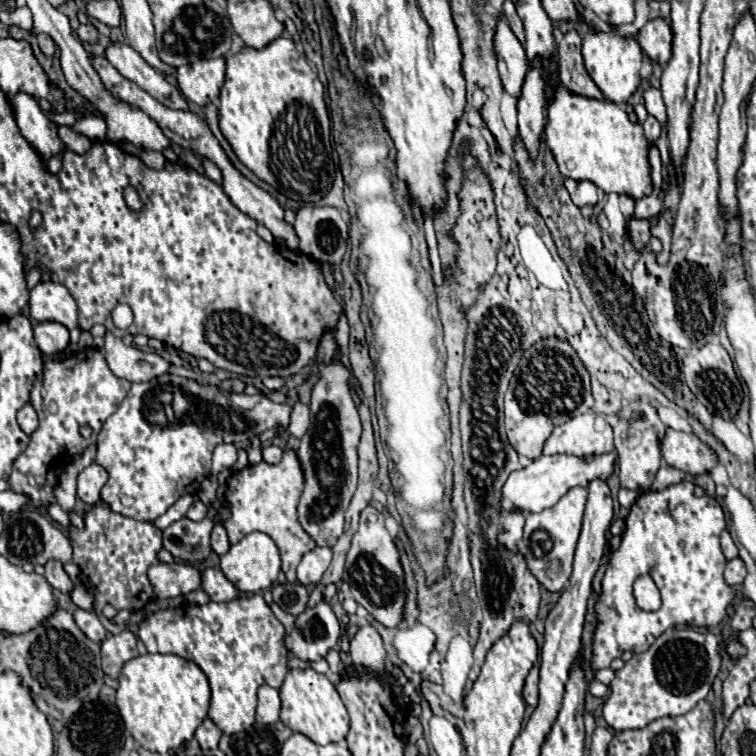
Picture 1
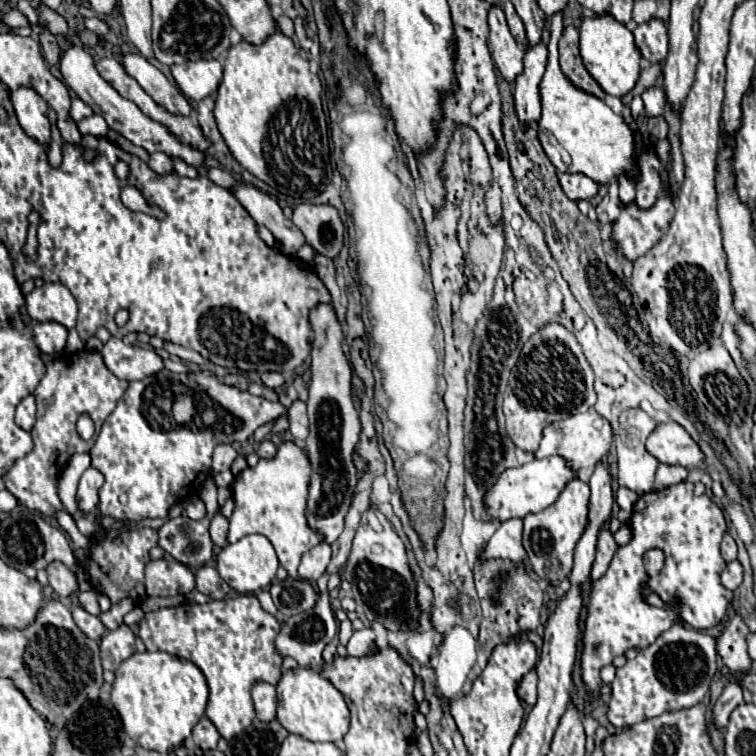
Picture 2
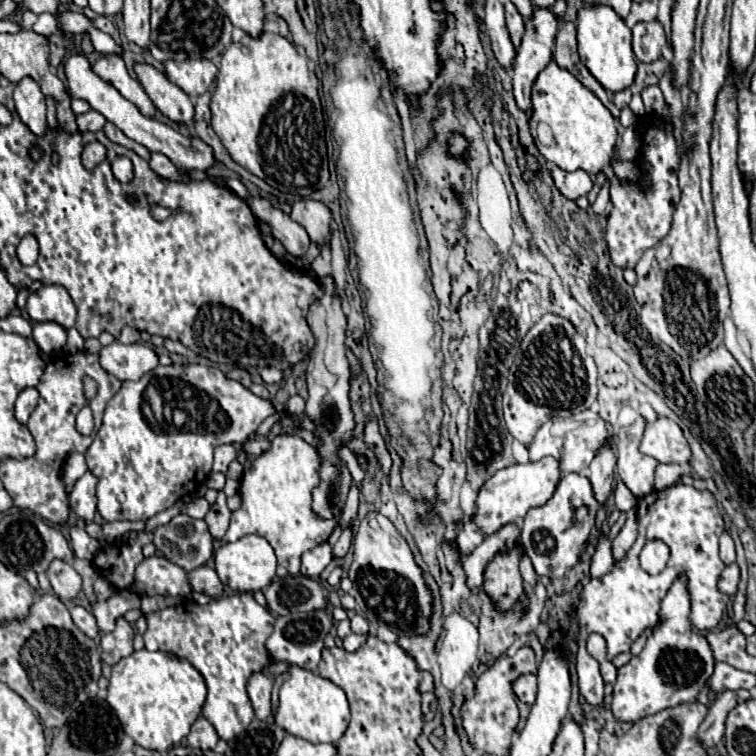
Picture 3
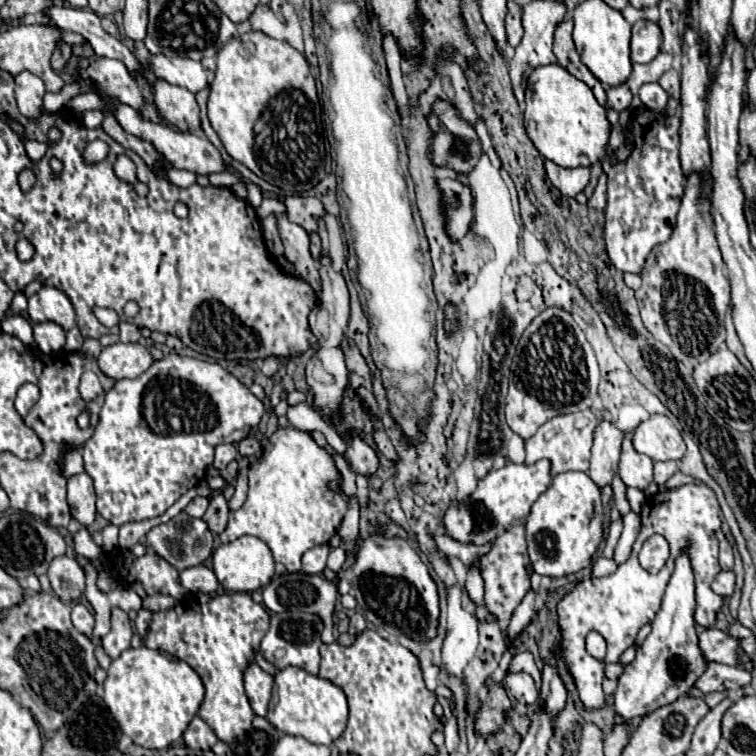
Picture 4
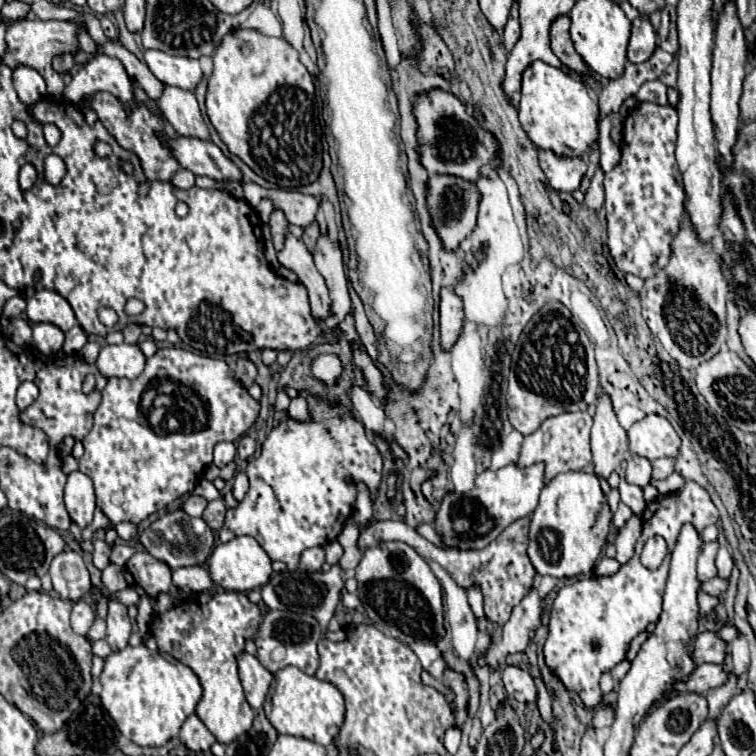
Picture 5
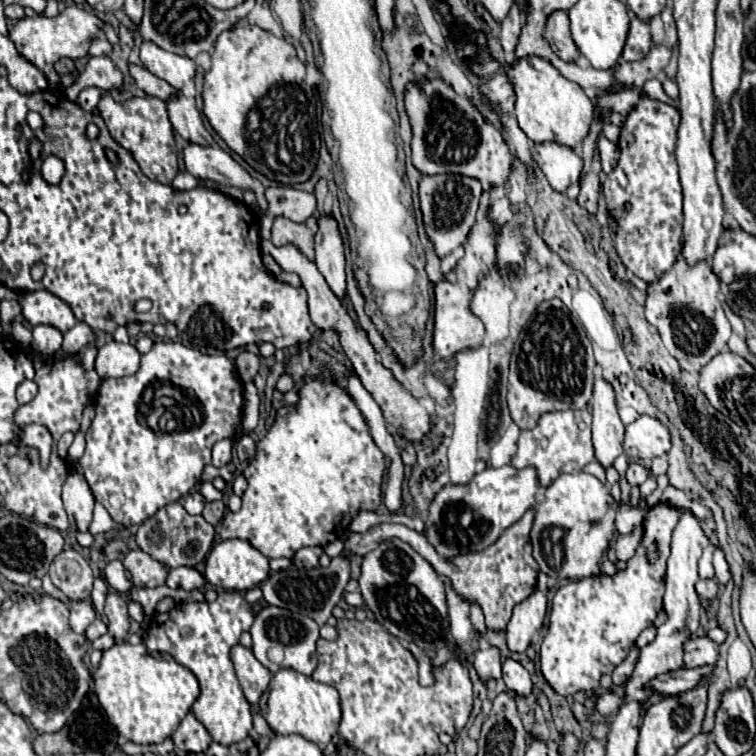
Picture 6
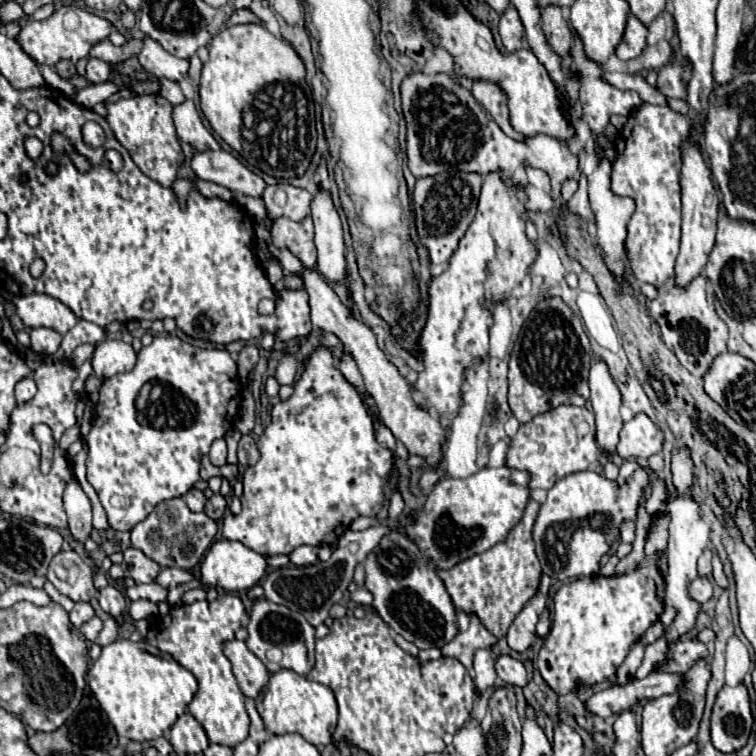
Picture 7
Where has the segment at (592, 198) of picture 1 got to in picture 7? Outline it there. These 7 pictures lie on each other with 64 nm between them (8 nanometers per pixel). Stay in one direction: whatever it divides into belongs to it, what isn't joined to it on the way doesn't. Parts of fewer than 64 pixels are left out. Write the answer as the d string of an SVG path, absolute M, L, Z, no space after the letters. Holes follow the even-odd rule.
M410 74L402 82L402 110L408 124L408 168L416 178L450 170L478 172L480 176L502 170L504 180L513 179L528 191L529 181L524 166L530 164L550 176L552 198L559 201L564 180L580 174L578 156L572 154L564 142L544 134L528 138L524 144L508 138L500 126L480 110L480 104L474 100L470 90L456 86L446 74ZM432 112L438 116L432 118Z

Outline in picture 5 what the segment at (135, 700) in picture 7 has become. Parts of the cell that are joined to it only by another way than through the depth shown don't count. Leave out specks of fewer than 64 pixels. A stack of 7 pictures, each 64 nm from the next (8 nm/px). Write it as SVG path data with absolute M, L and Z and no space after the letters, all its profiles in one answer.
M144 644L126 646L118 654L110 654L100 676L100 700L118 730L138 746L164 746L178 736L186 716L192 716L200 698L202 684L186 664L168 660Z

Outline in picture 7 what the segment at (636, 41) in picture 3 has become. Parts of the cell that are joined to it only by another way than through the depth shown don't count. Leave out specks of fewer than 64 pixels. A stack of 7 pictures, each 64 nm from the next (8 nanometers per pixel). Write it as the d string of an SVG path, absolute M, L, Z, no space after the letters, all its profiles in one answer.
M628 16L628 24L626 24L626 32L624 32L624 38L622 42L618 44L616 48L616 56L620 60L632 60L632 58L638 58L644 48L648 46L646 44L646 34L648 34L648 28L636 18L636 16Z

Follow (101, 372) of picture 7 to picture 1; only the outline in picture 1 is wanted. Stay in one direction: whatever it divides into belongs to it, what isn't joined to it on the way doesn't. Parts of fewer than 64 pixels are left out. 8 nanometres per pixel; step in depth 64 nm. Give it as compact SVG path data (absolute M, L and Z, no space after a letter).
M112 332L104 334L104 356L110 370L118 378L130 382L146 382L158 378L170 370L170 362L152 352L142 352L134 346L124 346Z

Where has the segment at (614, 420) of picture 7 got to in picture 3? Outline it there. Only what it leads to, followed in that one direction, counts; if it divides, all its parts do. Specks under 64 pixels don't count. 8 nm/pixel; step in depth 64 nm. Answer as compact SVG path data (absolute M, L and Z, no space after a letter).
M610 442L604 444L604 448L596 454L596 458L590 464L590 484L594 490L594 498L600 506L606 506L610 494L612 494L612 482L614 482L614 468L616 468L616 454L610 446Z

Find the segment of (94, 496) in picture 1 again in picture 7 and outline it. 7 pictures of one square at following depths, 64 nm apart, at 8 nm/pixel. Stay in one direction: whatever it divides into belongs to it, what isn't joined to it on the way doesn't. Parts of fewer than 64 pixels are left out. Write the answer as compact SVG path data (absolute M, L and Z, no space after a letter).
M76 478L70 480L64 492L64 510L72 536L82 542L92 532L92 504Z

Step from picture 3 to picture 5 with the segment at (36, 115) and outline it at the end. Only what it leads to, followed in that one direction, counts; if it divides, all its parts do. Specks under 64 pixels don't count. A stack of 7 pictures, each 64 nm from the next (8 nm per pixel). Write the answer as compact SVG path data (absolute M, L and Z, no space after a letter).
M20 66L12 74L14 74L14 90L22 100L22 104L26 104L26 108L32 108L38 100L46 96L44 78L36 70Z

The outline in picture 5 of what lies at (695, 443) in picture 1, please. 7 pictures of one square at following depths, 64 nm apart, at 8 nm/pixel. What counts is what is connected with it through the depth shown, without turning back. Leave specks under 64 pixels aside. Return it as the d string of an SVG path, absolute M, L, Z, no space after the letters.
M650 414L628 430L630 452L648 460L676 458L680 452L680 436L672 424L658 414Z

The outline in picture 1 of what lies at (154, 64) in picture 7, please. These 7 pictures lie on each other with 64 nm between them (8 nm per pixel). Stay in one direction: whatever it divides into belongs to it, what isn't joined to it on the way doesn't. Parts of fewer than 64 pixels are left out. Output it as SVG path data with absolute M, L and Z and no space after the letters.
M214 58L180 66L176 70L176 80L186 100L198 106L206 106L220 96L224 74L226 74L226 58Z

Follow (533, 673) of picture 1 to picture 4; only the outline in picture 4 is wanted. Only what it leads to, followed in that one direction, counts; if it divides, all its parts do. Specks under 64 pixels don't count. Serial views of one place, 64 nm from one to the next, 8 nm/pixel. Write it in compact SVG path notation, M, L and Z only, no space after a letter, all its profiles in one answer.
M516 672L516 674L506 674L506 688L514 694L514 698L522 704L534 704L538 698L538 688L536 682L532 680L530 674L526 672Z

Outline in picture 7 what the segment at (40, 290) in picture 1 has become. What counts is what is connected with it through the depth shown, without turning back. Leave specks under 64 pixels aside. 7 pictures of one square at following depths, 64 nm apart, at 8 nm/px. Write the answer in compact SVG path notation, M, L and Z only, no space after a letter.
M46 294L16 296L12 298L12 302L16 304L16 314L28 328L46 326L60 334L66 334L78 322L68 306Z

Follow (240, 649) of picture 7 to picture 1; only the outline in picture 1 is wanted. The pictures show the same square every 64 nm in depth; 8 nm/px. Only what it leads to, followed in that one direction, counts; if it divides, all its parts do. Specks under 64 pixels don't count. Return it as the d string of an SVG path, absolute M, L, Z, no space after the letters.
M262 686L258 690L258 708L256 722L258 724L276 724L280 720L280 696L278 690L270 686Z

